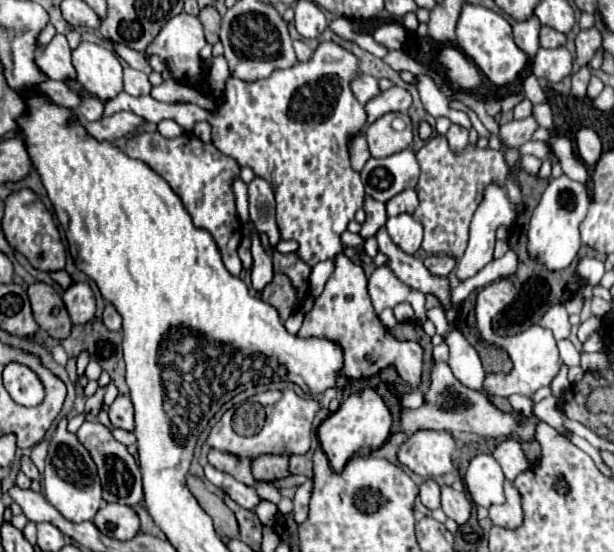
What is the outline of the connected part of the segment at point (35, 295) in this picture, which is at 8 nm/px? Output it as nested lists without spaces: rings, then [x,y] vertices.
[[[32,283],[28,287],[28,299],[32,305],[32,315],[42,331],[54,339],[64,339],[70,335],[72,321],[62,303],[62,297],[46,283]]]

